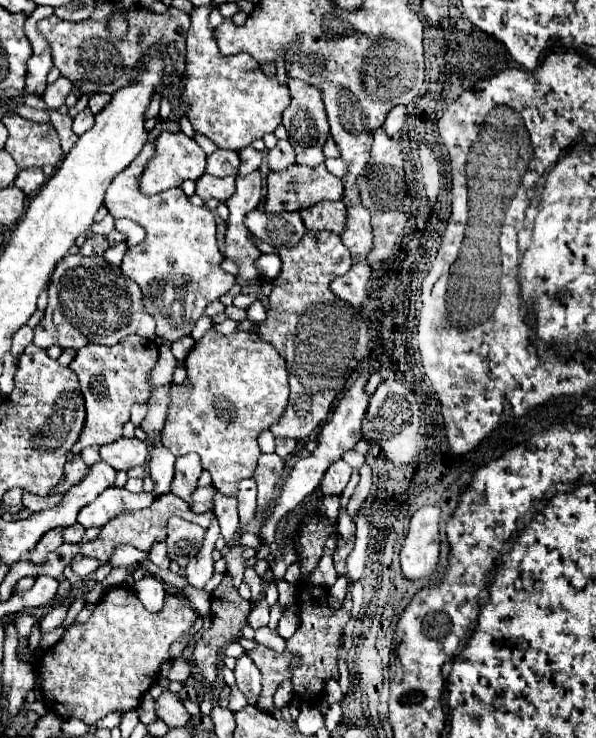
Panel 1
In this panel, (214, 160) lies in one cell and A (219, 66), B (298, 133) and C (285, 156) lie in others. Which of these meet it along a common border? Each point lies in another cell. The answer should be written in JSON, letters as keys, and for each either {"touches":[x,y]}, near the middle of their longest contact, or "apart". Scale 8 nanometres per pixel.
{"A":{"touches":[227,149]},"B":"apart","C":"apart"}

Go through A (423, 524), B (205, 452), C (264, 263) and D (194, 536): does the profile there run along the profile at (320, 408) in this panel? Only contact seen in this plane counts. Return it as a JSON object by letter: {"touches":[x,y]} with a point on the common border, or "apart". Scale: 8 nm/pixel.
{"A":"apart","B":{"touches":[286,370]},"C":{"touches":[280,267]},"D":"apart"}

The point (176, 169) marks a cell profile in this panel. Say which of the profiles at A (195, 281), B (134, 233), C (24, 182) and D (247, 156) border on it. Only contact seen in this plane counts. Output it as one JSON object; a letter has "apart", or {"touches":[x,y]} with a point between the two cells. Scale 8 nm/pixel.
{"A":{"touches":[141,174]},"B":"apart","C":"apart","D":"apart"}

